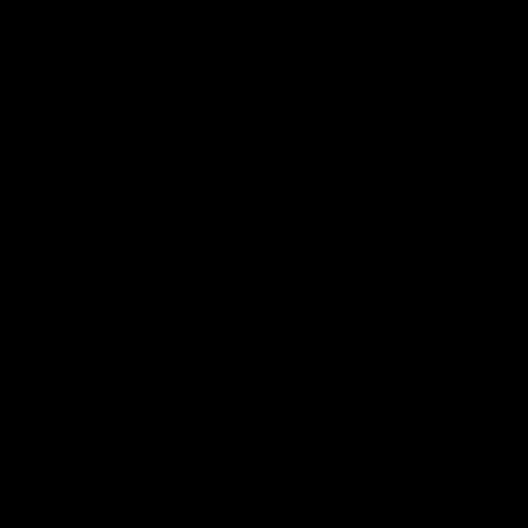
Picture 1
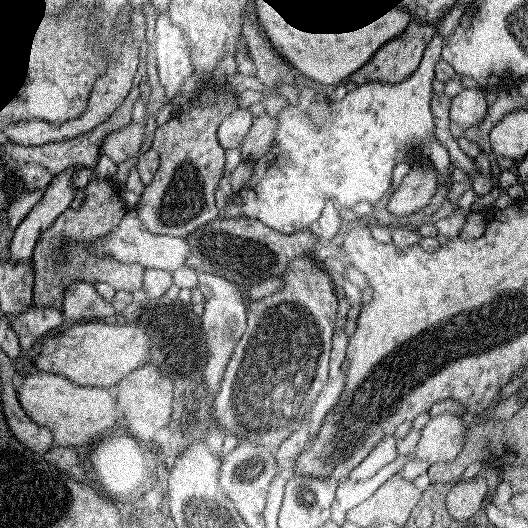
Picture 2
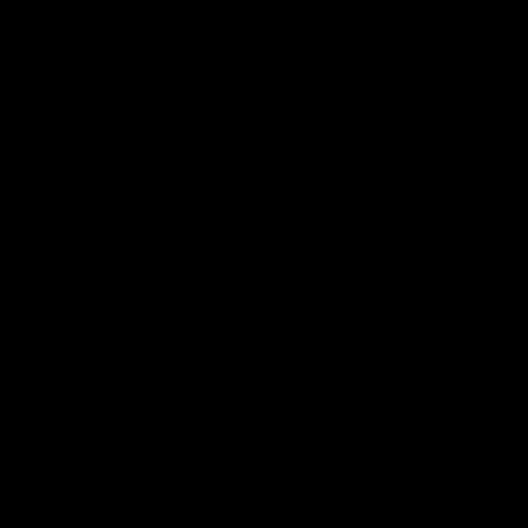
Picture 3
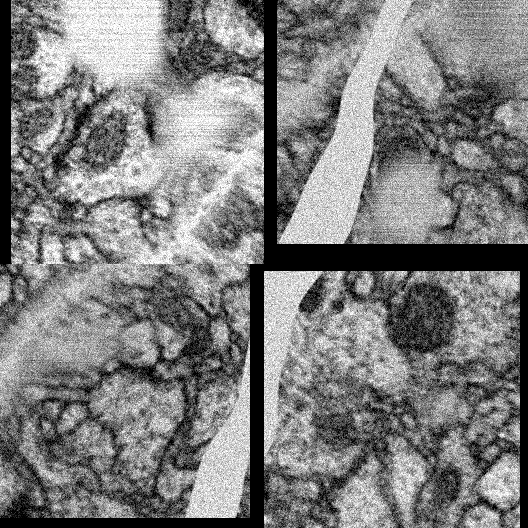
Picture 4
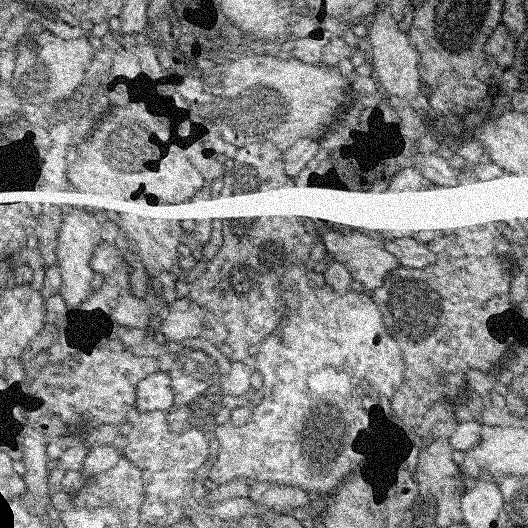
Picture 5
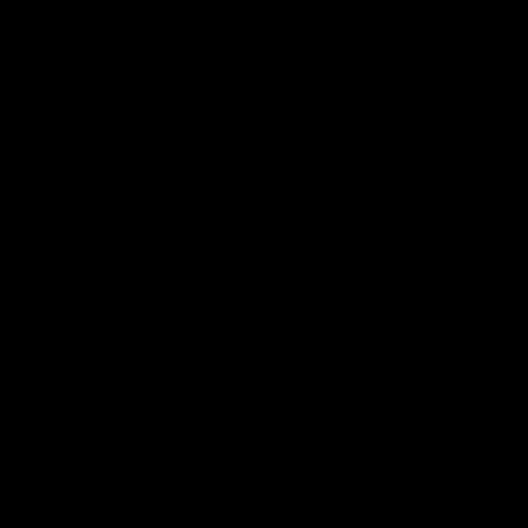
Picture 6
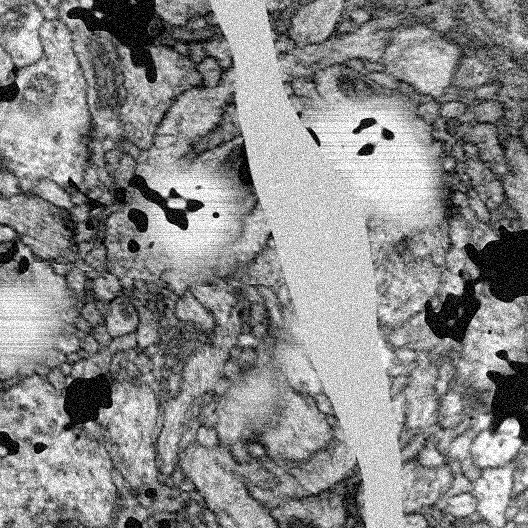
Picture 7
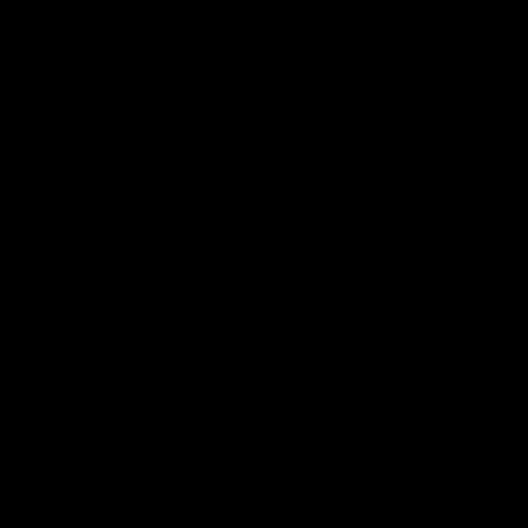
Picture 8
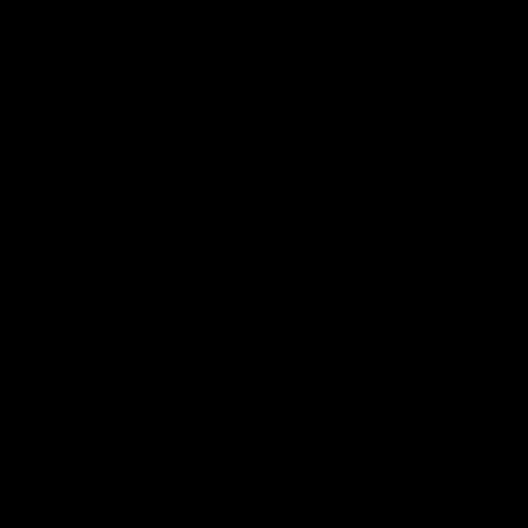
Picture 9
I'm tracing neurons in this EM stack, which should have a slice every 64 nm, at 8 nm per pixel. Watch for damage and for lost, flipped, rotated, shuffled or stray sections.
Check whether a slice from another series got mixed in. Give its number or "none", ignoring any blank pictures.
2

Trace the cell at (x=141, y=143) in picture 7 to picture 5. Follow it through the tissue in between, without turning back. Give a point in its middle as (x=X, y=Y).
(x=266, y=101)

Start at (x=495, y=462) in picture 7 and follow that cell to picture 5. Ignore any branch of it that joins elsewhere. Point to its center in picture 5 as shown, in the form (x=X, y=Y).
(x=480, y=507)

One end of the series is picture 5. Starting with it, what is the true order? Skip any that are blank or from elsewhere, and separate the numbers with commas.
5, 4, 7

